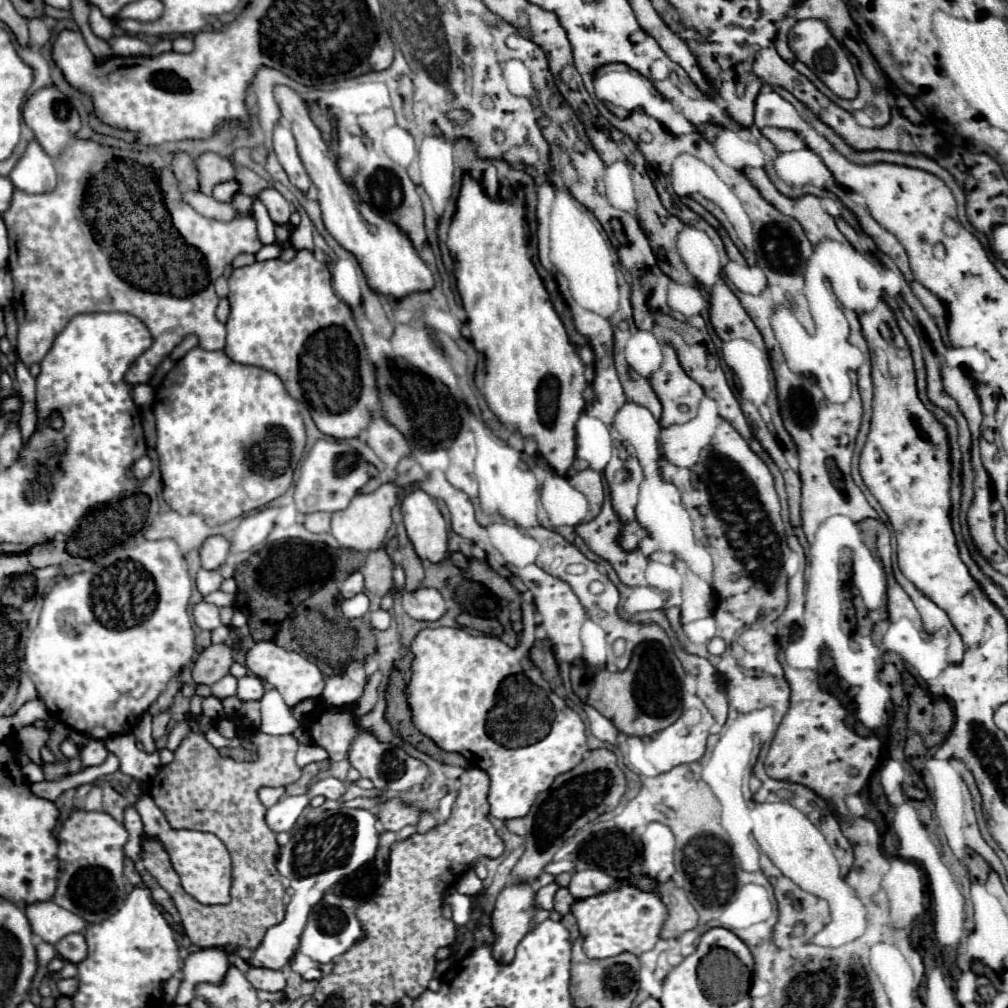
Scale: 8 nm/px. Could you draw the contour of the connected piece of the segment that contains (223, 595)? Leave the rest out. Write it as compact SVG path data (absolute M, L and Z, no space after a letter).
M222 590L208 594L204 600L212 602L216 606L234 606L234 594L228 594L228 592L222 592Z

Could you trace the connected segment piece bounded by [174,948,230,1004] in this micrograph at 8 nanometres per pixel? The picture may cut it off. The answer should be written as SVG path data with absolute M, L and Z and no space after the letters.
M208 948L186 956L184 980L176 994L174 1004L188 1004L194 998L194 986L198 982L222 982L230 964L230 954L222 948Z

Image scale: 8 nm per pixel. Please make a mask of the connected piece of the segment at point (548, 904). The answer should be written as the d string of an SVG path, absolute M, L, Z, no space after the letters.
M556 882L540 888L538 894L536 894L536 904L538 904L540 908L544 908L544 910L552 910L552 900L554 900L556 890L558 890L558 884L556 884Z

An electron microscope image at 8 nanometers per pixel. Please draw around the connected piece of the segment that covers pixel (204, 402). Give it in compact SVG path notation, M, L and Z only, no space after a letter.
M192 348L168 372L158 404L162 410L154 410L154 414L162 496L178 514L200 514L208 526L218 526L266 506L292 484L294 470L306 446L306 430L298 402L286 392L282 380L274 372L232 362L222 350L208 352Z

